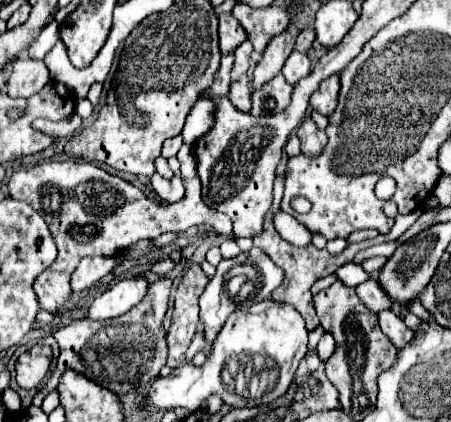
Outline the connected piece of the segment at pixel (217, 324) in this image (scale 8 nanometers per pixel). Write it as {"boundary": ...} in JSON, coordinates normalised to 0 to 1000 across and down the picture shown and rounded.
{"boundary":[[[537,600],[532,609],[519,614],[497,614],[483,628],[479,652],[466,661],[466,671],[457,675],[448,704],[443,704],[443,765],[448,765],[448,784],[457,799],[457,822],[452,822],[452,841],[461,846],[470,832],[470,813],[479,803],[479,794],[488,789],[492,770],[501,765],[506,746],[528,727],[519,709],[506,704],[501,694],[501,647],[532,623],[545,623],[545,604]]]}

